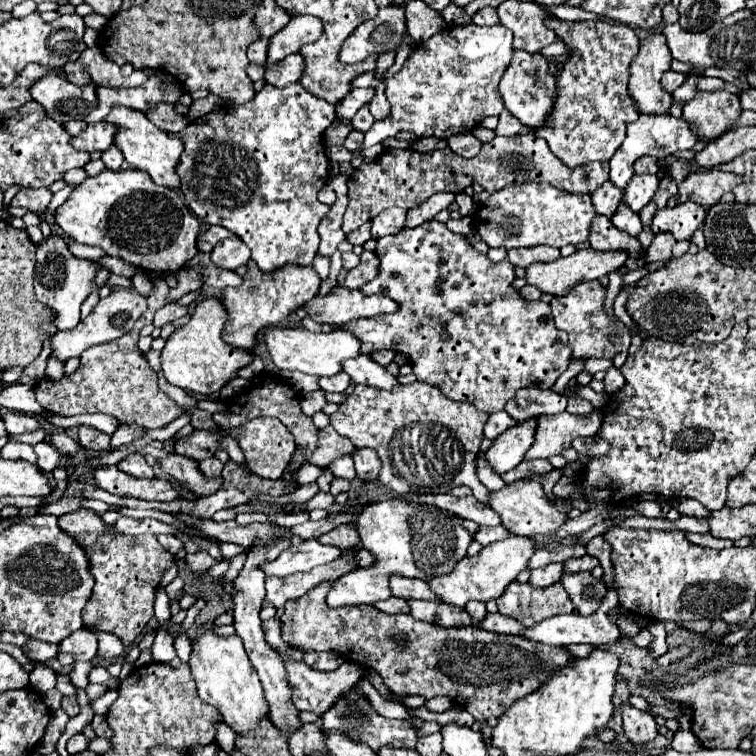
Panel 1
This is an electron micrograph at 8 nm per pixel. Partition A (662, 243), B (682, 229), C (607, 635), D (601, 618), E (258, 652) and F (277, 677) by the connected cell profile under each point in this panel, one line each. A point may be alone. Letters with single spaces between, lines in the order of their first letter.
A
B
C D
E F

